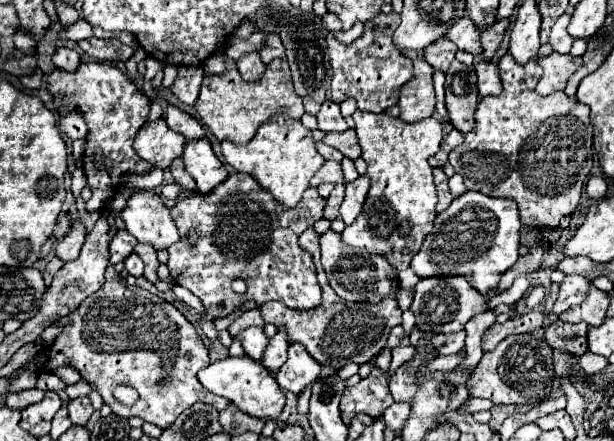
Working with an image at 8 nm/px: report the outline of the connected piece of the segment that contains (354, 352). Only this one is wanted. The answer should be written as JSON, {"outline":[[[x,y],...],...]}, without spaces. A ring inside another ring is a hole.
{"outline":[[[326,274],[318,276],[318,282],[322,288],[322,304],[318,308],[298,310],[288,308],[282,302],[266,302],[264,306],[260,306],[264,322],[274,324],[276,328],[284,328],[288,332],[288,342],[302,344],[308,350],[308,354],[322,366],[342,368],[350,362],[364,364],[372,360],[384,348],[390,330],[402,322],[396,298],[384,298],[384,302],[380,304],[344,302],[328,286]]]}

